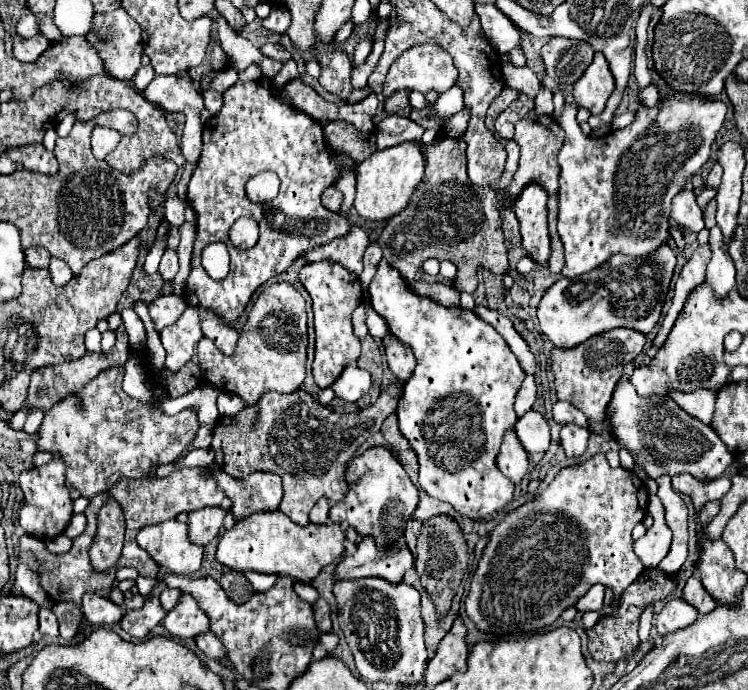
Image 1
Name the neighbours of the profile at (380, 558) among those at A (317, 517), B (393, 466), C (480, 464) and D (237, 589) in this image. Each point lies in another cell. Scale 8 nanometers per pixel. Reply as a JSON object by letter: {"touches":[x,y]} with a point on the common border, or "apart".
{"A":"apart","B":{"touches":[377,544]},"C":"apart","D":"apart"}

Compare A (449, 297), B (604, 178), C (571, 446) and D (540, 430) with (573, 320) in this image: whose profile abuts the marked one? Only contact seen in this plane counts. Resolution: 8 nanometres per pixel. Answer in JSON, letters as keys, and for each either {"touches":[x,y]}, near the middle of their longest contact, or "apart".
{"A":"apart","B":{"touches":[612,259]},"C":"apart","D":"apart"}

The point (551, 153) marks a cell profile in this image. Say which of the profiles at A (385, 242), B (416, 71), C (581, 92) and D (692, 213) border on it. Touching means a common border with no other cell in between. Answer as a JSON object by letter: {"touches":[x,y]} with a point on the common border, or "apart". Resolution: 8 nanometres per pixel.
{"A":{"touches":[515,171]},"B":"apart","C":"apart","D":"apart"}

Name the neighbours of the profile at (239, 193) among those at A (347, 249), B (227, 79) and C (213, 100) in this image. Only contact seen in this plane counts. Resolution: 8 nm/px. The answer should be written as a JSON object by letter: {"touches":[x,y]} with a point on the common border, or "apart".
{"A":{"touches":[328,242]},"B":{"touches":[230,86]},"C":{"touches":[221,105]}}

